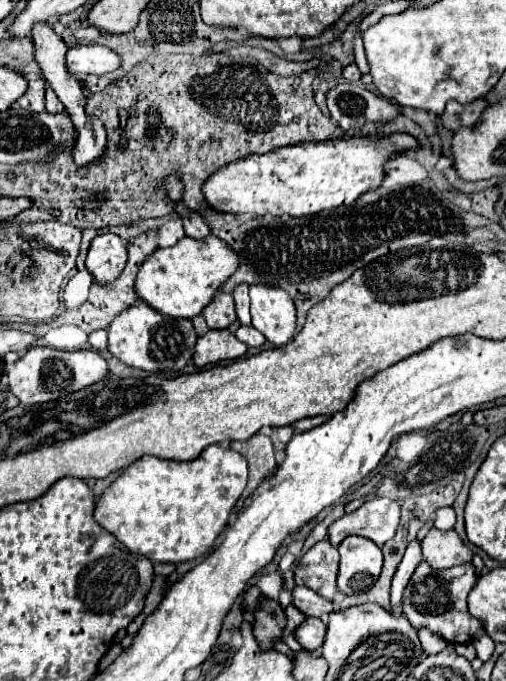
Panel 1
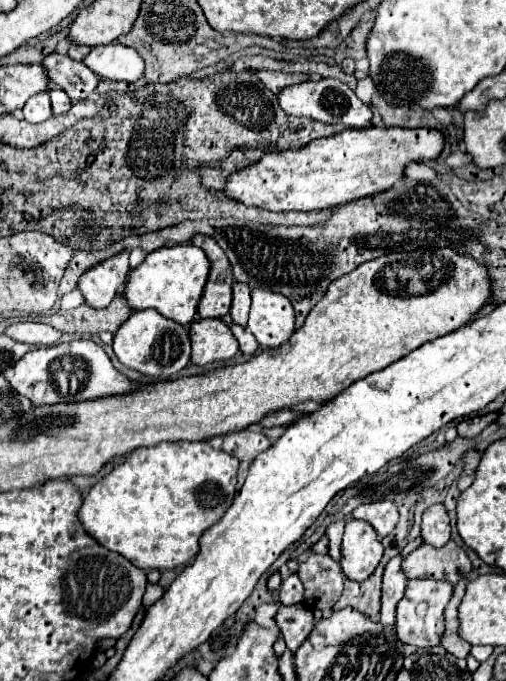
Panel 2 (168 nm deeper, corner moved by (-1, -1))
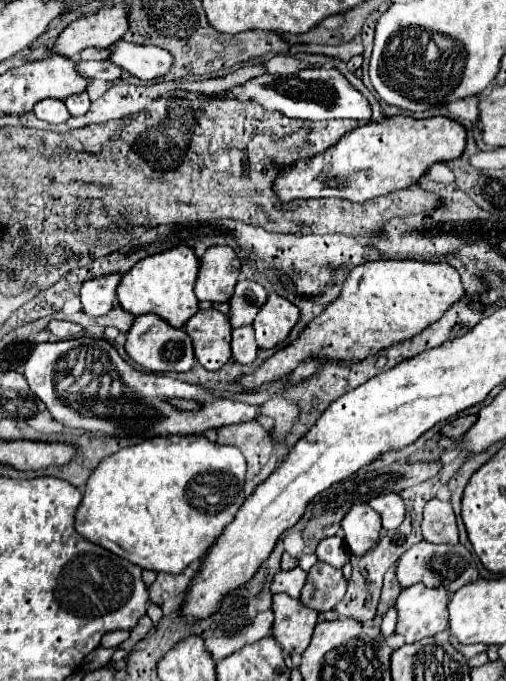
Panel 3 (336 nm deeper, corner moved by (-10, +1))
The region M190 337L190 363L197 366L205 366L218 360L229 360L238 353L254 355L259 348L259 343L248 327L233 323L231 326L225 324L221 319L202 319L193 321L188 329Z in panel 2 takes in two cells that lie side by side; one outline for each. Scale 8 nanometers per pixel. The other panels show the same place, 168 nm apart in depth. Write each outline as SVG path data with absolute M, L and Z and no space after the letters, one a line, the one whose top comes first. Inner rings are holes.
M221 319L193 321L188 329L190 363L205 366L218 360L229 360L240 353L239 345L230 326Z
M233 323L230 329L235 335L235 339L237 339L240 353L244 355L254 355L257 352L257 348L259 348L260 345L257 343L255 336L253 336L253 333L251 333L248 327Z

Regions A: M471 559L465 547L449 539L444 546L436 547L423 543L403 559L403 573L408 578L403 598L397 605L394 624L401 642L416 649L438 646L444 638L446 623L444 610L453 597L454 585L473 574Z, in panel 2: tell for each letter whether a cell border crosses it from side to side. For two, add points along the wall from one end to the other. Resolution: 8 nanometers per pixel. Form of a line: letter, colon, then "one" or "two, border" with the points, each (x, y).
A: two, border (408, 579), (445, 579), (453, 585)

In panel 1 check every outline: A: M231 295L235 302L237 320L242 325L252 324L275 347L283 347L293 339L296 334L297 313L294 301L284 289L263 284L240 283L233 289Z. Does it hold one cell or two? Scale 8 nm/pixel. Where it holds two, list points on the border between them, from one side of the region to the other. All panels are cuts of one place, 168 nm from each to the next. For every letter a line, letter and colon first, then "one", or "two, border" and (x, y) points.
A: two, border (249, 285), (248, 298), (250, 301), (251, 323)

